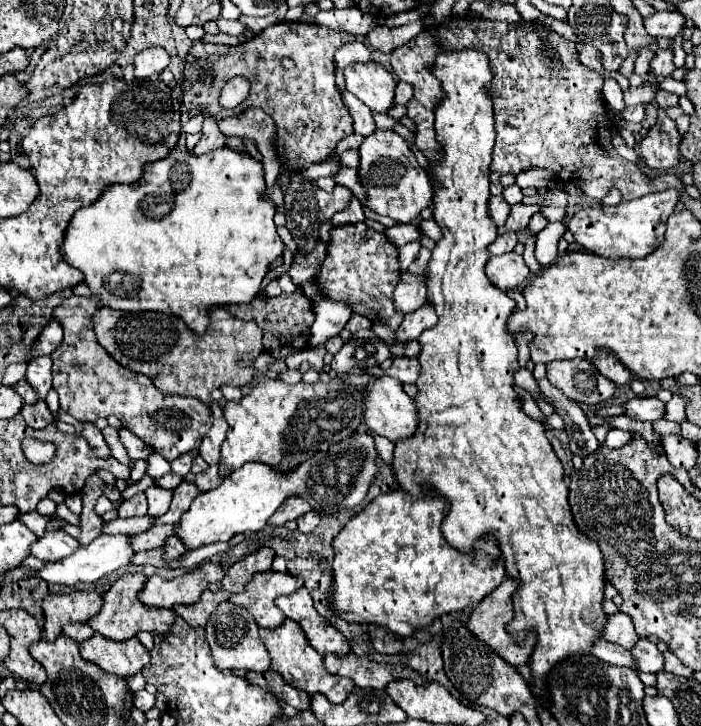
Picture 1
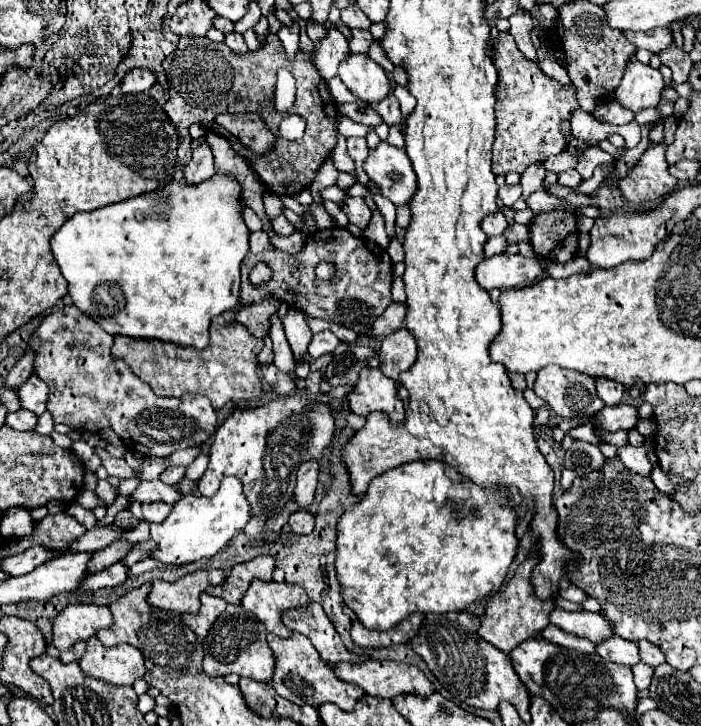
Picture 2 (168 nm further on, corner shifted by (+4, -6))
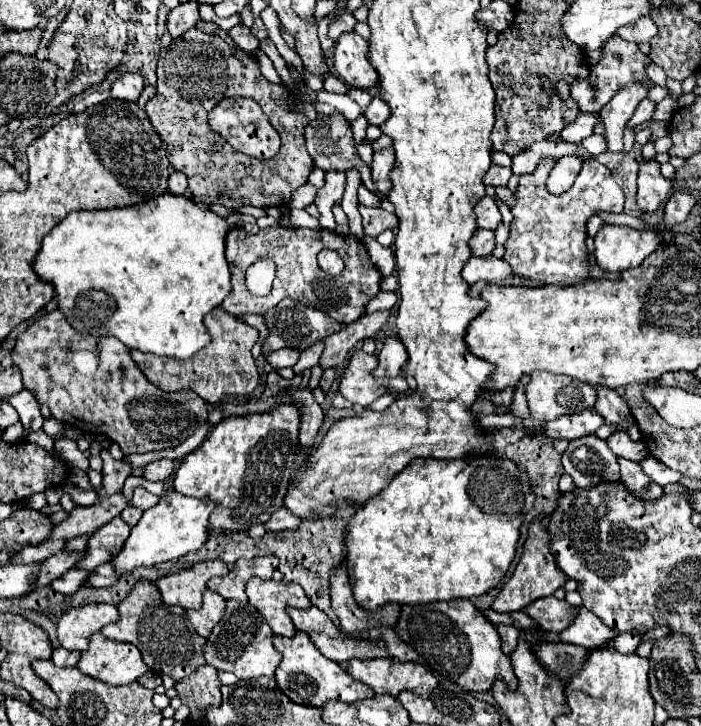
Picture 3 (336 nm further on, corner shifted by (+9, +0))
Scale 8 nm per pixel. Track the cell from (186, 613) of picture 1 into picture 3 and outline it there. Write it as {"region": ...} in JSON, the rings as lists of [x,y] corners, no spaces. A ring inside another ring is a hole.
{"region":[[[206,589],[204,591],[204,601],[202,601],[202,607],[198,611],[186,611],[188,613],[188,619],[190,623],[194,625],[194,629],[200,633],[200,637],[208,637],[212,627],[218,623],[218,619],[222,617],[224,613],[224,603],[226,599],[220,597],[218,593]]]}

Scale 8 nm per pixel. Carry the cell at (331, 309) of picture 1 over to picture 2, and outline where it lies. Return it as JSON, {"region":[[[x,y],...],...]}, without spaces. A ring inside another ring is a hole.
{"region":[[[331,331],[317,333],[317,335],[313,335],[313,341],[309,345],[309,355],[315,359],[315,357],[321,357],[325,353],[333,353],[337,345],[339,345],[339,339]]]}

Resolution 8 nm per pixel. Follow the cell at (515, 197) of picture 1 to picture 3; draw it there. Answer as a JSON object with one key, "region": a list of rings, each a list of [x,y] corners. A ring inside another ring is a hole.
{"region":[[[492,165],[484,177],[486,185],[492,187],[506,187],[508,179],[512,177],[512,169],[510,167],[500,167],[500,165]]]}

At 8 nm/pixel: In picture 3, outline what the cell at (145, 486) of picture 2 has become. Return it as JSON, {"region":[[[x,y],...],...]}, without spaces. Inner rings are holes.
{"region":[[[114,493],[104,499],[98,499],[90,507],[76,507],[70,511],[70,517],[56,525],[52,539],[70,539],[86,533],[94,533],[102,525],[106,525],[112,517],[116,517],[124,507],[128,505],[128,499],[124,493]]]}

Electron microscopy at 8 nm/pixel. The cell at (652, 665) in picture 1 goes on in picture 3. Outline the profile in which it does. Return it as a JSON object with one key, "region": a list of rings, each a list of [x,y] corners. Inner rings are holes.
{"region":[[[578,607],[578,617],[574,619],[574,625],[570,629],[564,629],[560,633],[562,641],[582,645],[586,649],[600,649],[604,645],[612,645],[616,639],[616,633],[610,631],[594,613],[590,613],[584,607]]]}

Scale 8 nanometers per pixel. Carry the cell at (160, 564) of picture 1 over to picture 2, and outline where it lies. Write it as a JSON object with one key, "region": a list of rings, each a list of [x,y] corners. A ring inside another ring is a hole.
{"region":[[[118,562],[103,571],[95,573],[95,575],[89,575],[89,577],[83,581],[83,591],[89,591],[89,589],[95,591],[95,589],[114,587],[124,583],[128,579],[128,567]]]}

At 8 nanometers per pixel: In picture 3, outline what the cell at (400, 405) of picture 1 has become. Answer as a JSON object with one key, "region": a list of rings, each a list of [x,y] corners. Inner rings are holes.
{"region":[[[356,351],[340,377],[340,393],[350,403],[358,403],[362,407],[368,407],[374,403],[380,395],[390,391],[405,392],[408,384],[401,376],[395,378],[376,378],[372,371],[376,369],[376,355],[366,355],[362,351]]]}

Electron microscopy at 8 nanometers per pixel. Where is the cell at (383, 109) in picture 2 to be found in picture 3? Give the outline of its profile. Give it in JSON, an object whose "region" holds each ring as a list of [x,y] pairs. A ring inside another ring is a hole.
{"region":[[[372,97],[372,101],[370,101],[368,109],[364,111],[364,115],[368,117],[370,125],[382,125],[390,117],[390,107],[380,97]]]}

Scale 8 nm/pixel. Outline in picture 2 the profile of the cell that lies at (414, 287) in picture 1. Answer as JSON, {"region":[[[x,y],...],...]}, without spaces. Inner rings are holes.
{"region":[[[391,303],[387,307],[387,311],[375,319],[375,323],[371,323],[369,327],[369,335],[373,337],[387,337],[391,333],[395,333],[401,325],[403,325],[403,319],[405,319],[405,305],[401,303]]]}

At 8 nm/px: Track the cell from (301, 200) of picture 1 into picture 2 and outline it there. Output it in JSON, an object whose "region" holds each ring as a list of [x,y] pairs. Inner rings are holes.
{"region":[[[349,197],[343,203],[343,213],[349,217],[349,223],[355,223],[361,229],[365,229],[369,225],[371,211],[369,211],[369,207],[365,205],[365,201],[361,197]]]}

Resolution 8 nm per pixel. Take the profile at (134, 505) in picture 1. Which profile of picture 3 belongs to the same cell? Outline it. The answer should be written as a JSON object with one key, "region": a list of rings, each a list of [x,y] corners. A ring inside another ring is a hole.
{"region":[[[128,505],[128,507],[120,513],[120,519],[124,519],[130,527],[134,527],[140,517],[142,517],[142,511],[140,511],[138,507],[134,507],[134,505]]]}

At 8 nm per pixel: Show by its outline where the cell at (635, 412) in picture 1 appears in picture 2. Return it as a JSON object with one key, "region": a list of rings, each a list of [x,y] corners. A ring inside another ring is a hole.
{"region":[[[615,405],[603,407],[595,415],[595,427],[599,431],[619,431],[619,429],[633,429],[637,423],[637,409],[633,405]]]}

